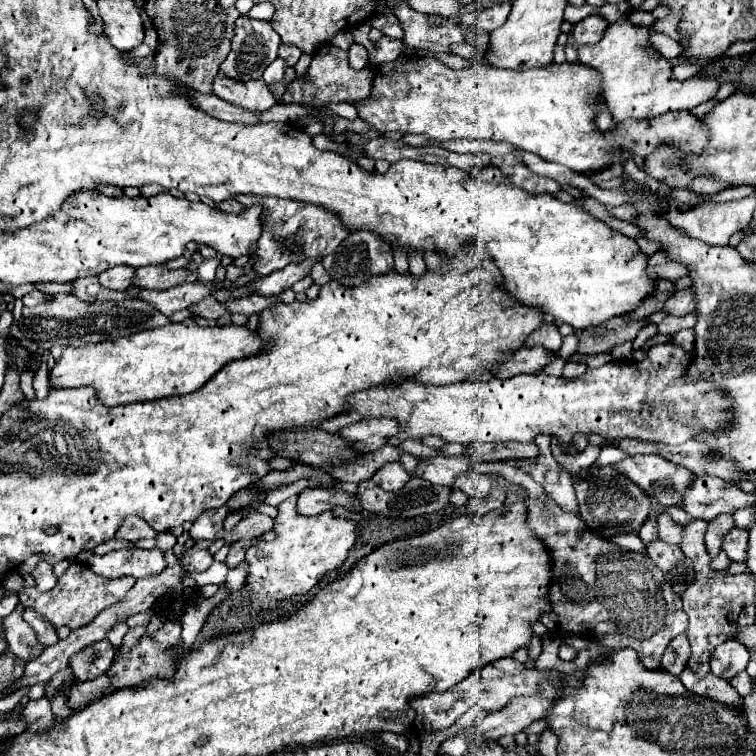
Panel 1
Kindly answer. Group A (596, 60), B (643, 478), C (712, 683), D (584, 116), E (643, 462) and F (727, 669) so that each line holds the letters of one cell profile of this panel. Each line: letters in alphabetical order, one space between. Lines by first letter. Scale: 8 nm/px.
A
B E
C
D
F

